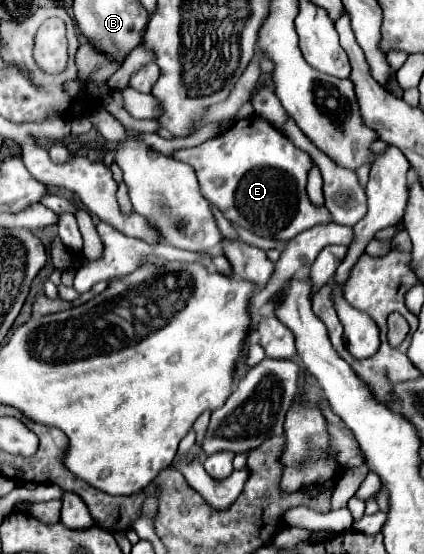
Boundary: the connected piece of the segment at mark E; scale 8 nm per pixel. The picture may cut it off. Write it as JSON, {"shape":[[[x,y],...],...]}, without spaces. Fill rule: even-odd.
{"shape":[[[257,115],[235,121],[229,131],[203,145],[175,151],[173,159],[195,167],[203,197],[217,207],[227,221],[259,237],[289,241],[313,225],[331,221],[327,209],[313,207],[305,193],[307,175],[313,167],[311,157]]]}

